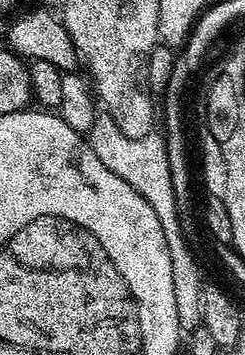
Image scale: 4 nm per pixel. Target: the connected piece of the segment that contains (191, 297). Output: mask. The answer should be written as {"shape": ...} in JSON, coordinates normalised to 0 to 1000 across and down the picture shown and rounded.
{"shape":[[[408,318],[380,344],[376,363],[351,375],[351,394],[392,442],[457,487],[502,499],[612,577],[665,637],[669,673],[682,682],[690,724],[702,738],[702,797],[714,817],[722,899],[751,938],[792,932],[824,907],[824,823],[833,789],[816,752],[776,701],[771,676],[735,645],[718,600],[714,532],[702,527],[698,456],[686,454],[673,383],[645,369],[596,377],[571,392],[527,392],[494,375],[469,335]]]}

